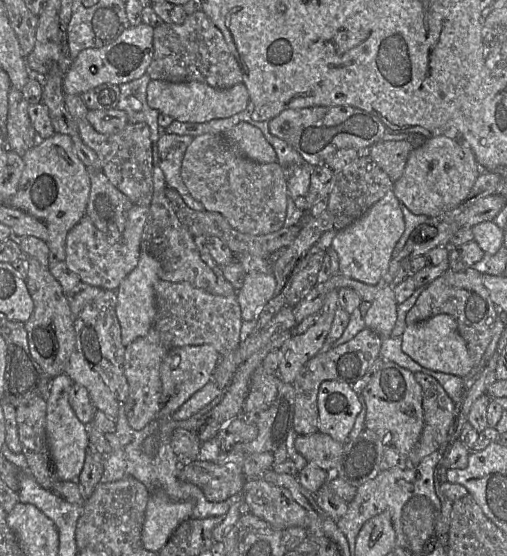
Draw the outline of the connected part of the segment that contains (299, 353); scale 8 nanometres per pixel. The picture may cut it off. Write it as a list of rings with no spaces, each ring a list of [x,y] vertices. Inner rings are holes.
[[[332,290],[326,295],[319,322],[305,333],[294,335],[282,345],[277,372],[282,381],[293,384],[304,365],[320,352],[338,307],[338,290]]]

